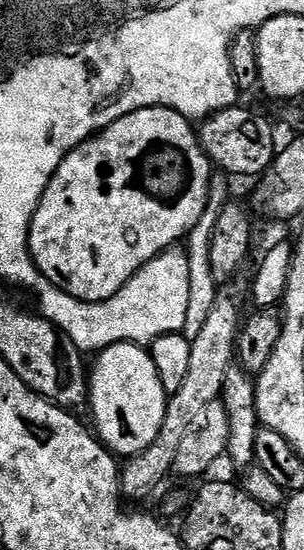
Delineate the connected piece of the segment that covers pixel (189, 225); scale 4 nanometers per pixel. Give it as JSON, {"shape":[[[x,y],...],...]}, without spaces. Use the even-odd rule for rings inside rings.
{"shape":[[[154,106],[144,110],[135,110],[129,116],[121,116],[113,124],[109,124],[100,130],[94,138],[87,139],[79,145],[72,154],[57,168],[57,172],[51,178],[51,183],[45,188],[41,196],[39,206],[31,217],[31,235],[29,236],[29,248],[35,261],[35,267],[41,271],[47,281],[52,282],[57,288],[61,288],[69,296],[73,296],[82,302],[104,302],[109,300],[138,272],[145,264],[149,264],[154,258],[158,258],[165,250],[172,249],[178,240],[186,239],[192,228],[201,220],[201,212],[205,212],[207,197],[211,191],[211,176],[213,163],[203,151],[199,142],[199,136],[192,119],[178,114],[176,110],[170,110],[164,106]]]}

